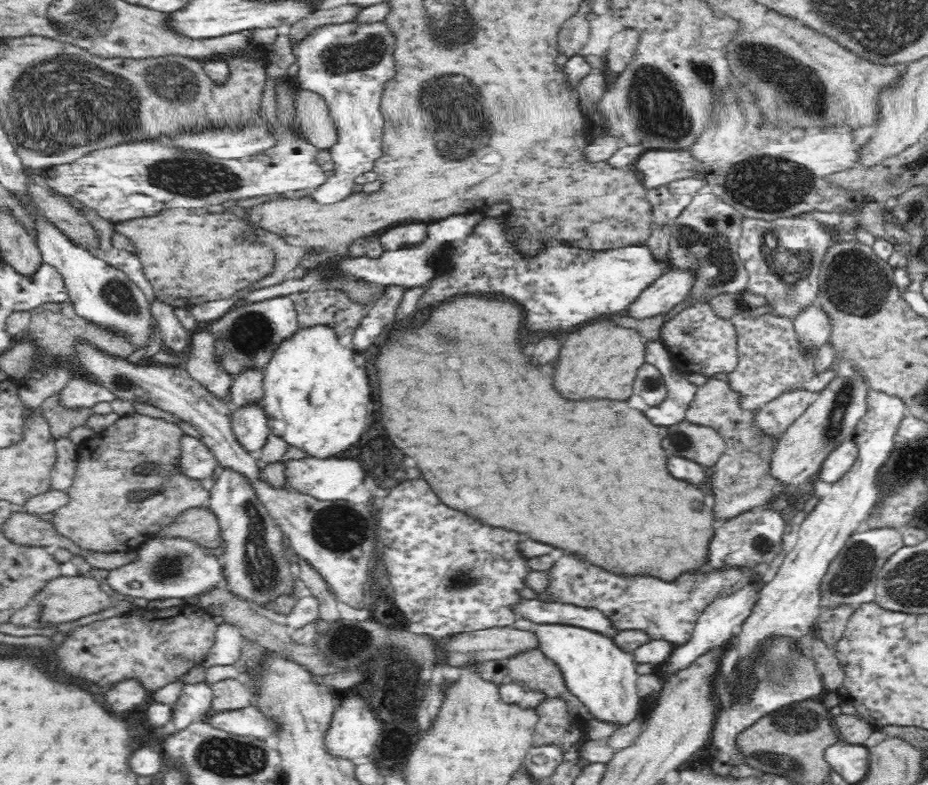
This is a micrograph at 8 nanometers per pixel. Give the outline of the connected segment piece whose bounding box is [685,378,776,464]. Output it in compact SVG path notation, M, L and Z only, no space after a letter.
M711 378L697 390L685 412L685 420L692 424L707 426L710 430L717 431L719 435L722 435L724 443L730 446L728 450L732 450L732 452L728 452L732 460L750 460L750 464L771 462L772 444L776 444L776 440L762 433L754 423L756 412L741 408L740 397L733 392L729 383Z

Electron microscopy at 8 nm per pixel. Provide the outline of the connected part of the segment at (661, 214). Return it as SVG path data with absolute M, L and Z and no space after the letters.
M666 185L646 192L646 200L652 205L653 224L670 226L687 207L687 199L668 191Z

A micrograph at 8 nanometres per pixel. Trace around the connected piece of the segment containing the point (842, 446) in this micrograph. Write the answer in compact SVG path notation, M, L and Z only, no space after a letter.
M855 439L840 443L822 465L819 478L824 482L833 482L844 476L857 459L859 448Z

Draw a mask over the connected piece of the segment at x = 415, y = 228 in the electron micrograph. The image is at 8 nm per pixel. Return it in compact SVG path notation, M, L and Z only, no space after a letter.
M404 224L390 227L380 234L380 244L384 251L417 247L427 237L427 224Z

